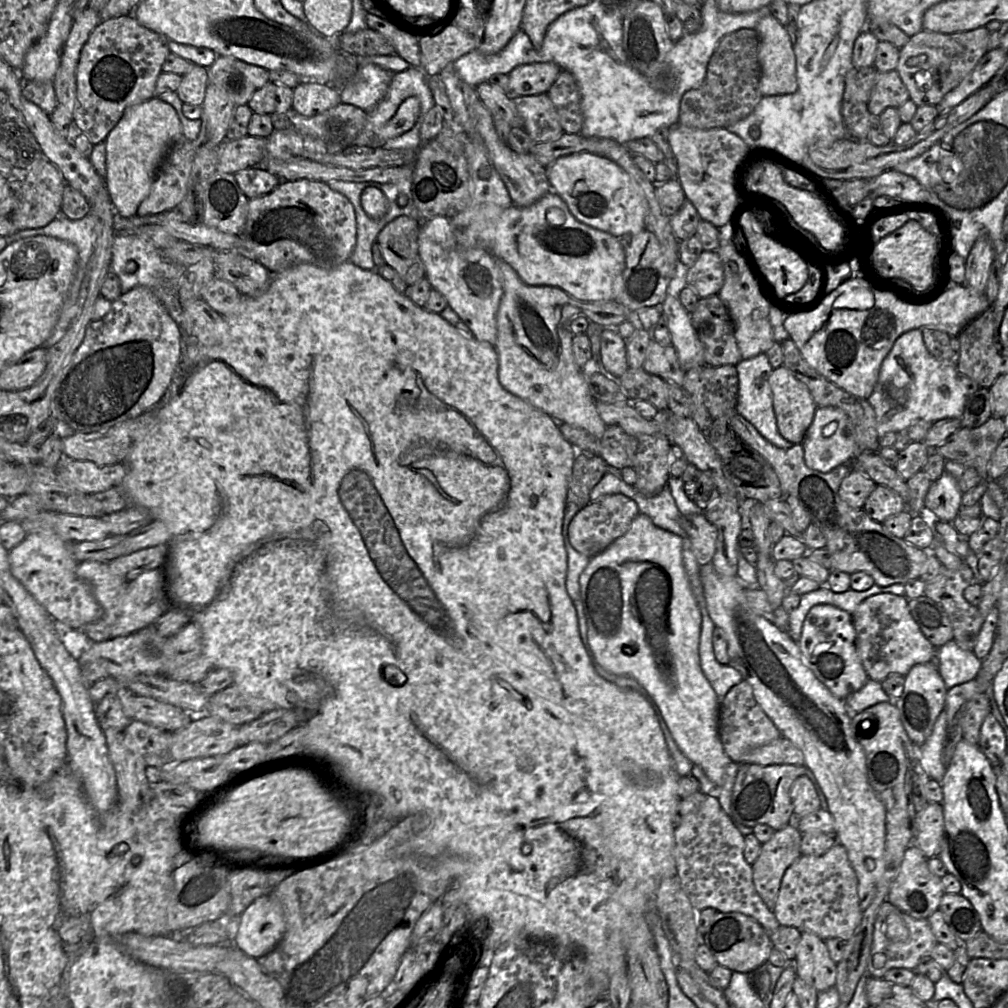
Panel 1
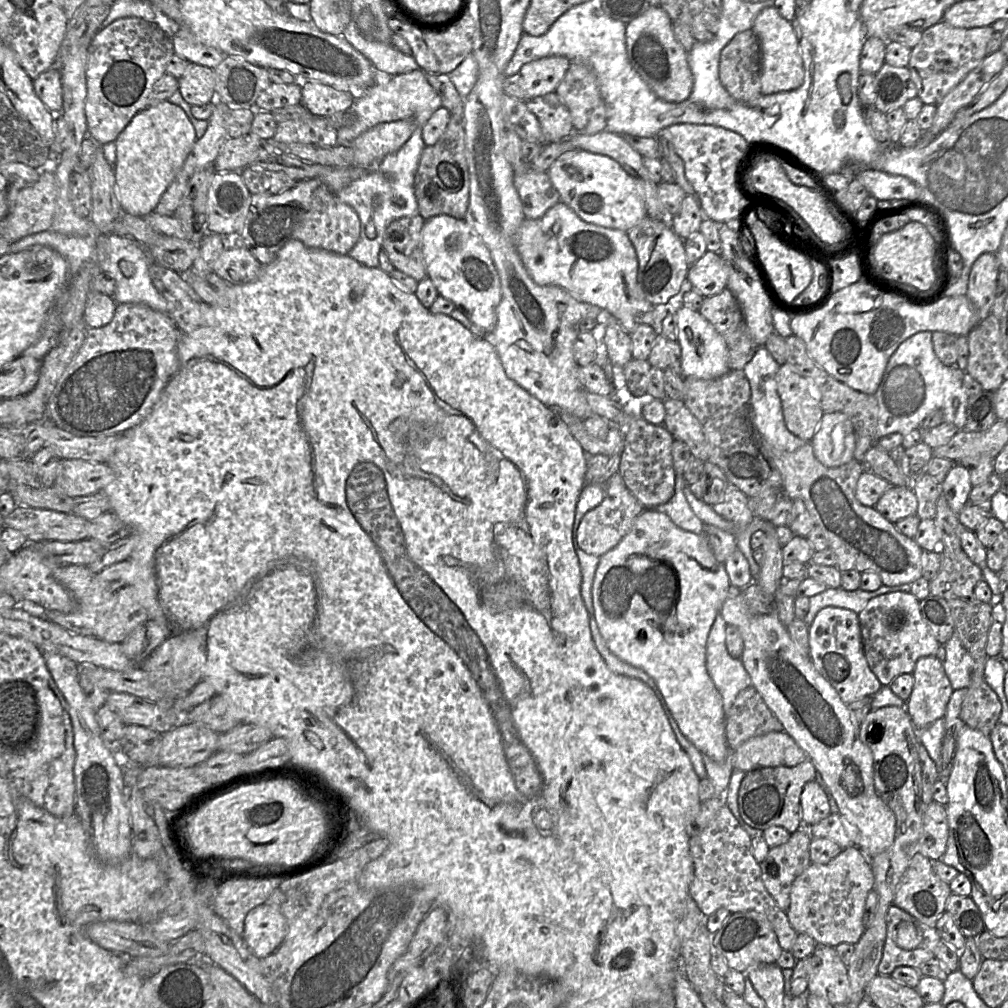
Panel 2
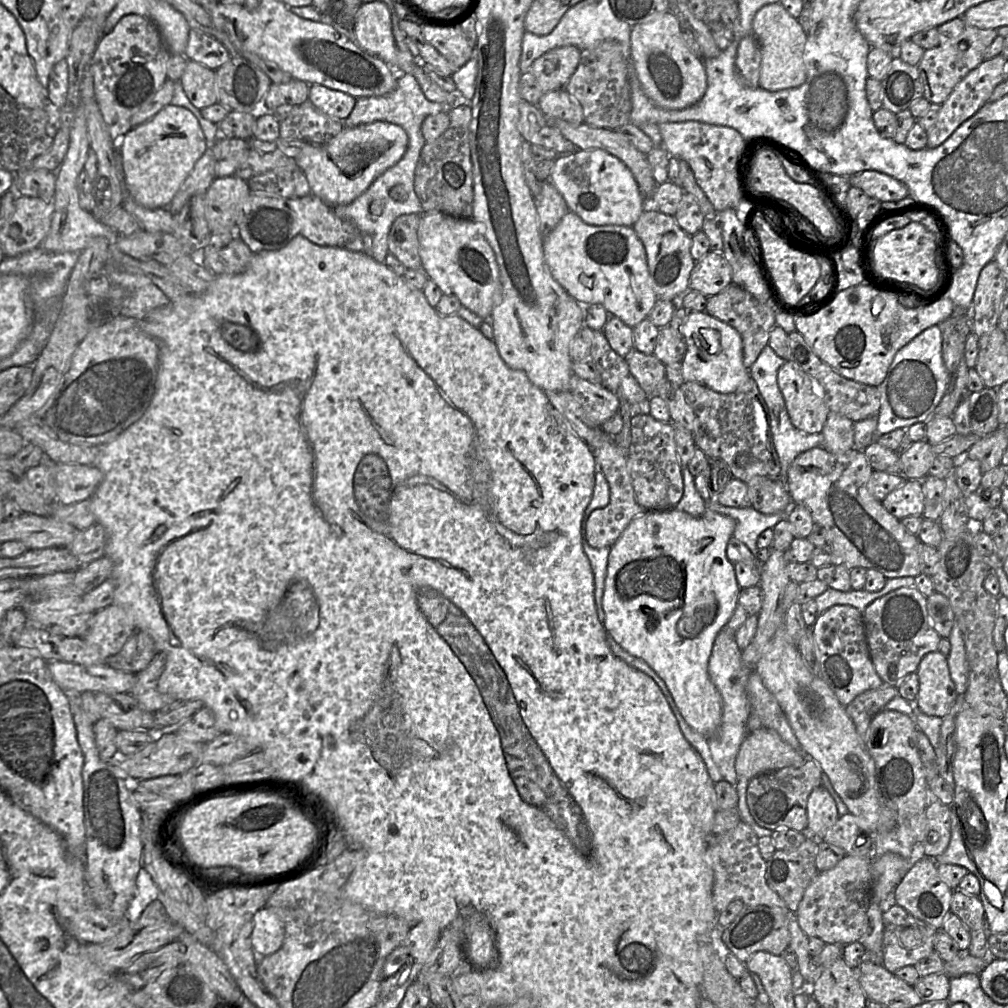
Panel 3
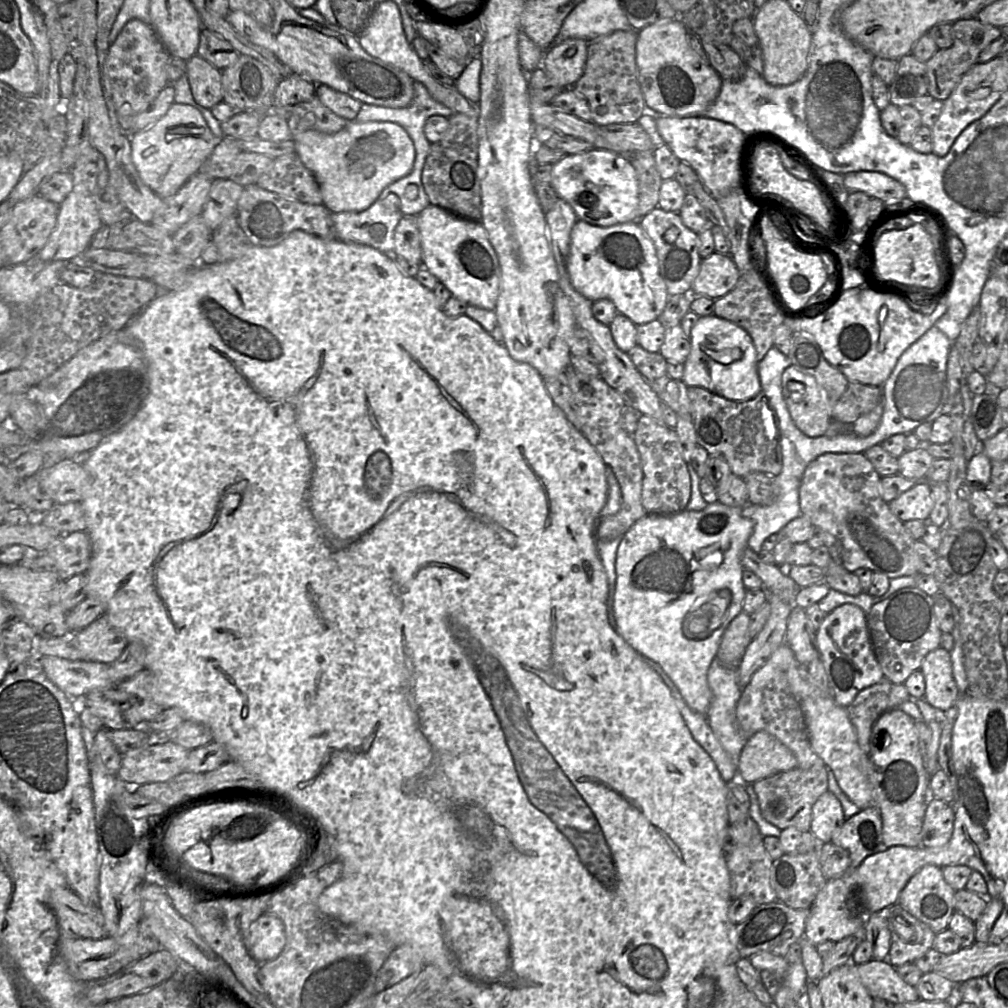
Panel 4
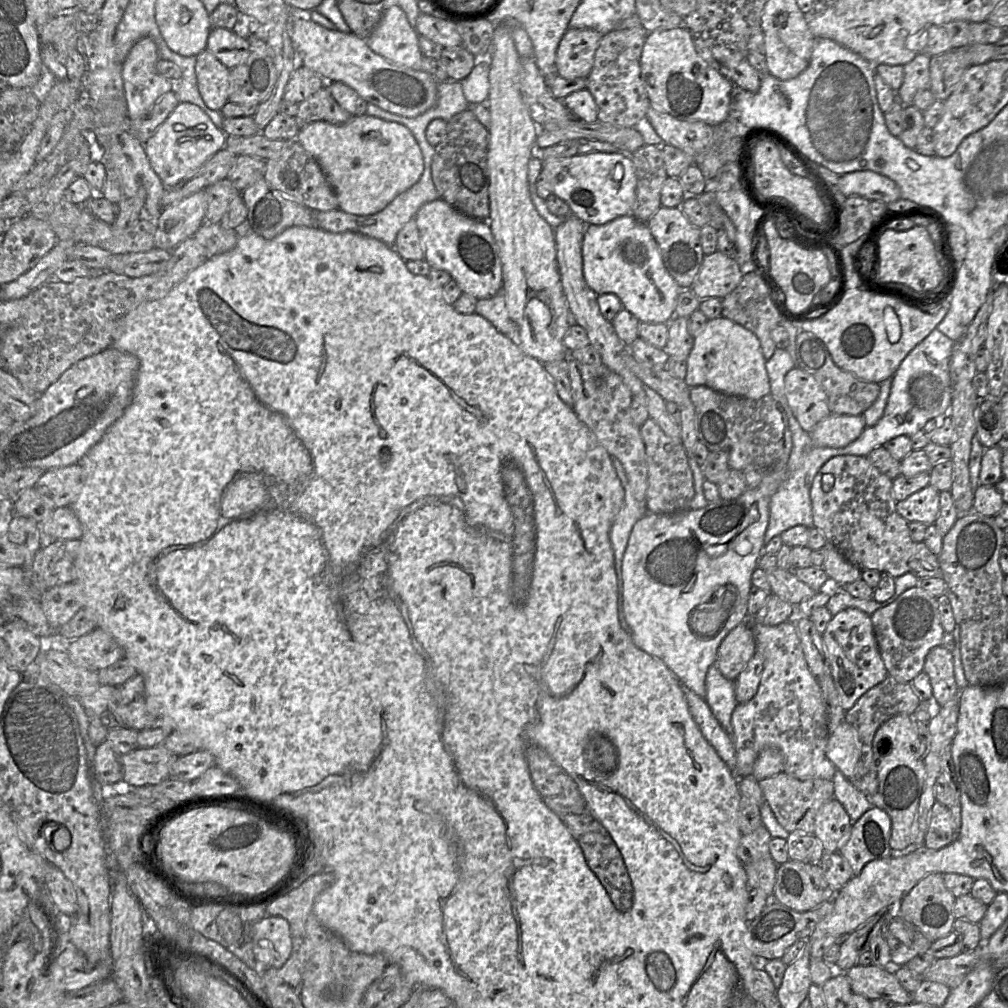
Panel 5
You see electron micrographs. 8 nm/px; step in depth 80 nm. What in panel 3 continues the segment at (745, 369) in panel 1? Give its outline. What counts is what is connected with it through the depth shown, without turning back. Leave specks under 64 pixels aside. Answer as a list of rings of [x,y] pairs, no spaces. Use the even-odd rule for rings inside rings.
[[[766,345],[756,361],[748,369],[751,379],[757,386],[759,399],[767,414],[772,442],[781,464],[781,477],[784,478],[784,480],[786,479],[788,467],[797,456],[807,450],[822,447],[823,445],[823,436],[821,433],[804,433],[796,429],[790,421],[785,401],[777,383],[778,371],[785,362],[786,360],[780,358],[770,346]]]

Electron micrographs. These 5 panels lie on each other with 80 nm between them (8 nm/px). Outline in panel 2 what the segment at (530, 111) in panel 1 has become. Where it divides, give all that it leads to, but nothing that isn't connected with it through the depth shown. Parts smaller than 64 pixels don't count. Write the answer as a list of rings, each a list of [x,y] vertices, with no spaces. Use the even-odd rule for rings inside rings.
[[[555,92],[528,99],[525,104],[537,117],[546,142],[558,142],[574,133],[570,112]]]

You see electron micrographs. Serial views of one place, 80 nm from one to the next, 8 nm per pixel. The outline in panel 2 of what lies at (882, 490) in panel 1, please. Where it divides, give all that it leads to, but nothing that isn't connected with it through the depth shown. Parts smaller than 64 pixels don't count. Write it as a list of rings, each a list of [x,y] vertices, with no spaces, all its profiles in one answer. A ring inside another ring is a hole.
[[[891,486],[874,507],[887,520],[896,523],[917,515],[918,500],[911,486]]]

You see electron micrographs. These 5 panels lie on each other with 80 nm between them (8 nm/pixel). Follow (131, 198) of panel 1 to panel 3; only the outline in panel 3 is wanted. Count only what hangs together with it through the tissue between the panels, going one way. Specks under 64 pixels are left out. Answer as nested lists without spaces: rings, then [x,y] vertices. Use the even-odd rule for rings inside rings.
[[[169,104],[151,119],[127,132],[118,145],[127,194],[143,207],[156,209],[171,204],[210,144],[190,110]]]

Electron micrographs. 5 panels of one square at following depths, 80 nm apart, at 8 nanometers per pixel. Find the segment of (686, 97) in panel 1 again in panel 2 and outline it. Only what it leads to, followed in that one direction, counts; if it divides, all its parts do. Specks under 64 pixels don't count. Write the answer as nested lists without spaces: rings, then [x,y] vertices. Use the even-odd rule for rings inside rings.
[[[752,29],[737,33],[722,49],[719,78],[739,102],[748,103],[761,95],[761,49]]]

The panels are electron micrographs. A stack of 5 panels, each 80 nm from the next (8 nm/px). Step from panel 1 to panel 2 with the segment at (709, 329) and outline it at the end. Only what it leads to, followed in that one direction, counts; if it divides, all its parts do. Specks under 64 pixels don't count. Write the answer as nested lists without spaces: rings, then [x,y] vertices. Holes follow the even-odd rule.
[[[725,288],[720,293],[704,297],[698,312],[723,337],[728,349],[731,370],[742,370],[759,347],[750,336],[739,303]]]

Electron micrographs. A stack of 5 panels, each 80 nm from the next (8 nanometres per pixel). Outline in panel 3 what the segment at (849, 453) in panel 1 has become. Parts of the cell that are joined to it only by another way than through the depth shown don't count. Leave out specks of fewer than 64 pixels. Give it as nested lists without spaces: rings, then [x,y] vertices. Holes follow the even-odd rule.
[[[830,413],[821,431],[822,448],[832,454],[843,454],[853,449],[854,423],[845,416]]]

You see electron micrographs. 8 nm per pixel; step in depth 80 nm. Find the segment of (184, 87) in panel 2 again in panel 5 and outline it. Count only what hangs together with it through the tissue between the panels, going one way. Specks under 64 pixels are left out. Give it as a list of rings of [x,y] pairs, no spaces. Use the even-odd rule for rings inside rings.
[[[204,49],[196,56],[195,72],[204,103],[211,110],[220,111],[228,102],[230,69]]]

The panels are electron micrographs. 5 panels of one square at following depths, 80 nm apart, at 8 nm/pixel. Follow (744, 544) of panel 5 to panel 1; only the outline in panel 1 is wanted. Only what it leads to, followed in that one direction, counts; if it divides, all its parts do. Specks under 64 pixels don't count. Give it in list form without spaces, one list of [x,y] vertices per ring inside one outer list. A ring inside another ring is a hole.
[[[639,513],[632,521],[627,532],[612,542],[600,553],[591,557],[588,565],[579,577],[579,596],[583,606],[586,626],[587,640],[586,647],[594,661],[605,671],[617,676],[628,677],[634,680],[643,689],[650,702],[660,713],[665,725],[667,726],[673,740],[677,744],[684,756],[693,765],[700,766],[709,779],[716,787],[721,787],[725,781],[725,771],[731,759],[725,753],[718,730],[719,702],[717,695],[705,677],[699,657],[699,639],[702,624],[702,614],[693,595],[689,578],[683,565],[684,538],[664,529],[657,527],[650,517]]]

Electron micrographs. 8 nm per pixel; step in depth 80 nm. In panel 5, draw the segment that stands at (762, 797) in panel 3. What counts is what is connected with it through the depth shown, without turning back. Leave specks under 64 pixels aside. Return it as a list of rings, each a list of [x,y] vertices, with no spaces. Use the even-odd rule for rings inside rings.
[[[784,772],[758,781],[765,802],[770,806],[780,825],[789,833],[814,834],[815,816],[826,802],[834,798],[831,780],[814,778],[800,780]]]

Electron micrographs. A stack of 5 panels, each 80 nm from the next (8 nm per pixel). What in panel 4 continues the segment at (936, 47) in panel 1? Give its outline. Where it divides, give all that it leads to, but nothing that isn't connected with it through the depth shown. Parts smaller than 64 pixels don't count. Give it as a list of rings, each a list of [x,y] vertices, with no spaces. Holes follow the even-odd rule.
[[[976,18],[960,19],[953,22],[952,45],[946,49],[939,49],[925,62],[927,94],[934,100],[946,100],[955,89],[962,76],[978,62],[980,53],[1000,36],[1001,31],[999,27],[984,24]]]

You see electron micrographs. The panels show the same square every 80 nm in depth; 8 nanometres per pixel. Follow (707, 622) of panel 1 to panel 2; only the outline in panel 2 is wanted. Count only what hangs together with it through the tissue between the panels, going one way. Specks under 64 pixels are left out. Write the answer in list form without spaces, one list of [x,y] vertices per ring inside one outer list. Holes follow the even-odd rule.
[[[718,615],[706,642],[706,668],[721,696],[724,714],[731,708],[739,692],[752,685],[740,658],[733,658],[727,651],[726,627],[727,624]]]

